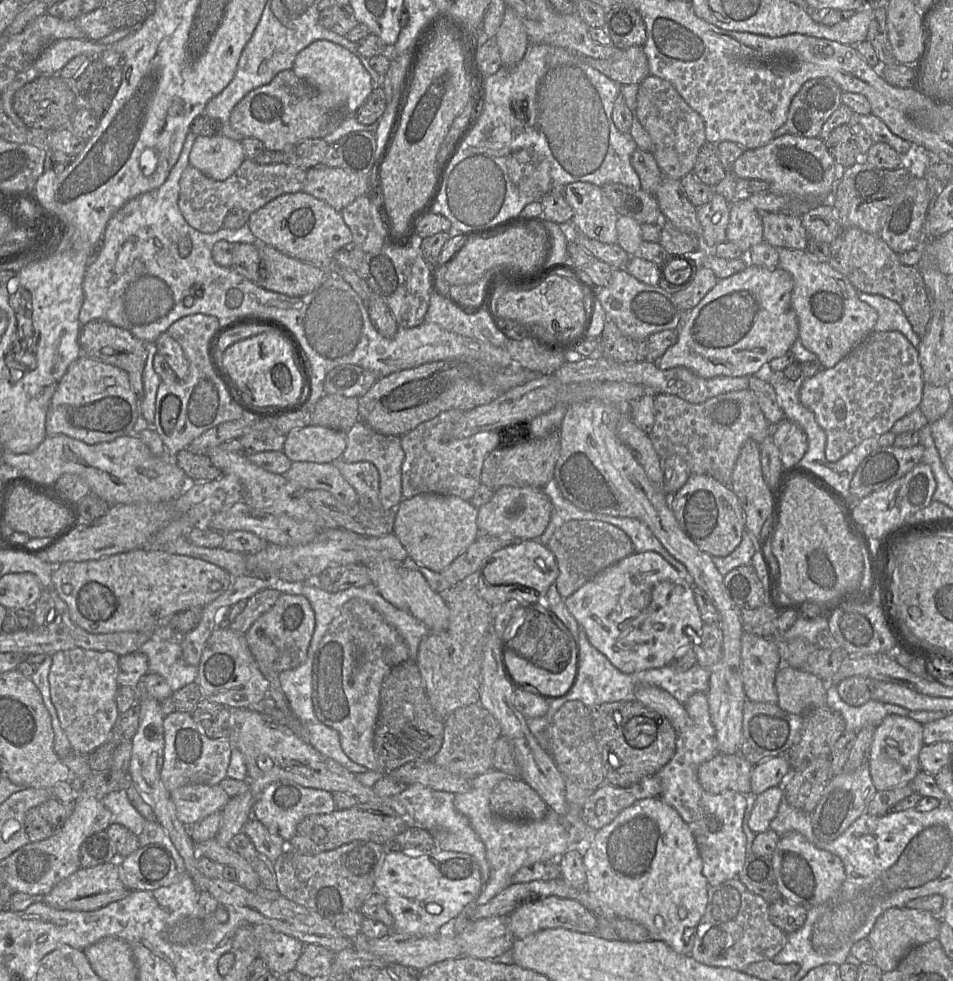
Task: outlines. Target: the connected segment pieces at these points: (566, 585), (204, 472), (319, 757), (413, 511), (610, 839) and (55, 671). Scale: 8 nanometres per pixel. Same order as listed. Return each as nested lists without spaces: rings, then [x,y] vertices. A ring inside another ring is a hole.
[[[595,520],[567,521],[554,532],[547,547],[558,565],[555,584],[564,599],[603,569],[634,553],[632,541],[624,531],[610,523]]]
[[[187,448],[176,454],[176,464],[192,482],[212,481],[223,475],[207,455]]]
[[[230,708],[231,745],[243,755],[247,767],[247,781],[253,802],[269,784],[277,781],[292,781],[303,787],[324,790],[330,793],[344,792],[354,796],[359,803],[382,804],[405,816],[405,810],[395,797],[380,797],[373,788],[360,783],[355,774],[335,760],[324,756],[289,727],[258,709]]]
[[[422,493],[402,499],[396,508],[393,533],[411,560],[433,572],[440,572],[479,536],[477,515],[477,508],[467,500],[453,495]]]
[[[660,797],[642,799],[622,810],[616,818],[608,825],[594,832],[588,849],[584,849],[583,864],[586,870],[587,891],[605,908],[611,915],[627,918],[643,925],[649,932],[650,940],[660,940],[666,943],[673,951],[681,955],[690,955],[696,928],[703,917],[708,903],[708,882],[703,875],[703,861],[700,856],[694,835],[679,813],[670,805],[666,804]],[[680,905],[686,908],[686,917],[681,919],[678,914]]]
[[[73,648],[58,651],[51,658],[48,676],[50,695],[60,725],[73,750],[88,755],[110,740],[111,731],[120,714],[116,705],[119,656],[111,651]]]

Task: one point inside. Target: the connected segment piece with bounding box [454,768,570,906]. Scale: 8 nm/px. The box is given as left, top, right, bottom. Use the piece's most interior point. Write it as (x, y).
(510, 845)

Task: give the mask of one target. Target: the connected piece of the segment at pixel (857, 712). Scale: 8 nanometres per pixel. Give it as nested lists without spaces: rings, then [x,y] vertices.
[[[828,685],[826,706],[838,712],[845,721],[845,730],[859,732],[865,726],[878,726],[888,715],[908,716],[906,708],[870,699],[864,705],[853,707],[845,703],[839,696],[836,685]]]

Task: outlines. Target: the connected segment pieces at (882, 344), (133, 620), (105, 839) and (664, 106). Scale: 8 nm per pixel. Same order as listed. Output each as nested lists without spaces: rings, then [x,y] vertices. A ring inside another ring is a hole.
[[[873,331],[833,368],[821,368],[814,376],[803,378],[800,401],[814,413],[827,435],[826,459],[836,462],[865,439],[890,431],[896,421],[918,408],[923,388],[923,370],[918,349],[898,331]]]
[[[144,548],[134,549],[125,553],[119,553],[97,560],[64,562],[59,565],[55,565],[51,577],[52,587],[57,591],[59,597],[67,604],[71,620],[77,626],[92,634],[123,631],[154,631],[158,625],[167,622],[169,618],[180,611],[194,607],[204,608],[206,605],[225,593],[229,589],[232,582],[233,577],[226,570],[208,561],[186,555],[171,554],[162,550],[149,550]]]
[[[106,830],[93,833],[81,844],[79,852],[81,868],[92,868],[116,859],[115,846]]]
[[[649,75],[639,84],[635,116],[652,140],[652,154],[665,178],[680,180],[693,171],[699,150],[706,143],[704,120],[669,81]]]

